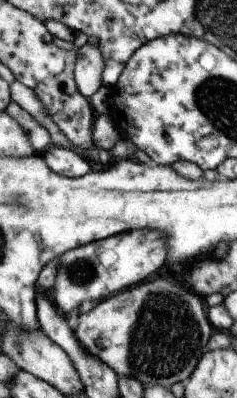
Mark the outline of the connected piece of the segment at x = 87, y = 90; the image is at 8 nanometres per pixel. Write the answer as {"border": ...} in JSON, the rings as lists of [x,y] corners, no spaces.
{"border":[[[86,43],[79,50],[78,62],[75,67],[78,88],[86,98],[90,98],[94,92],[104,85],[104,69],[106,58],[100,50],[100,46]]]}

